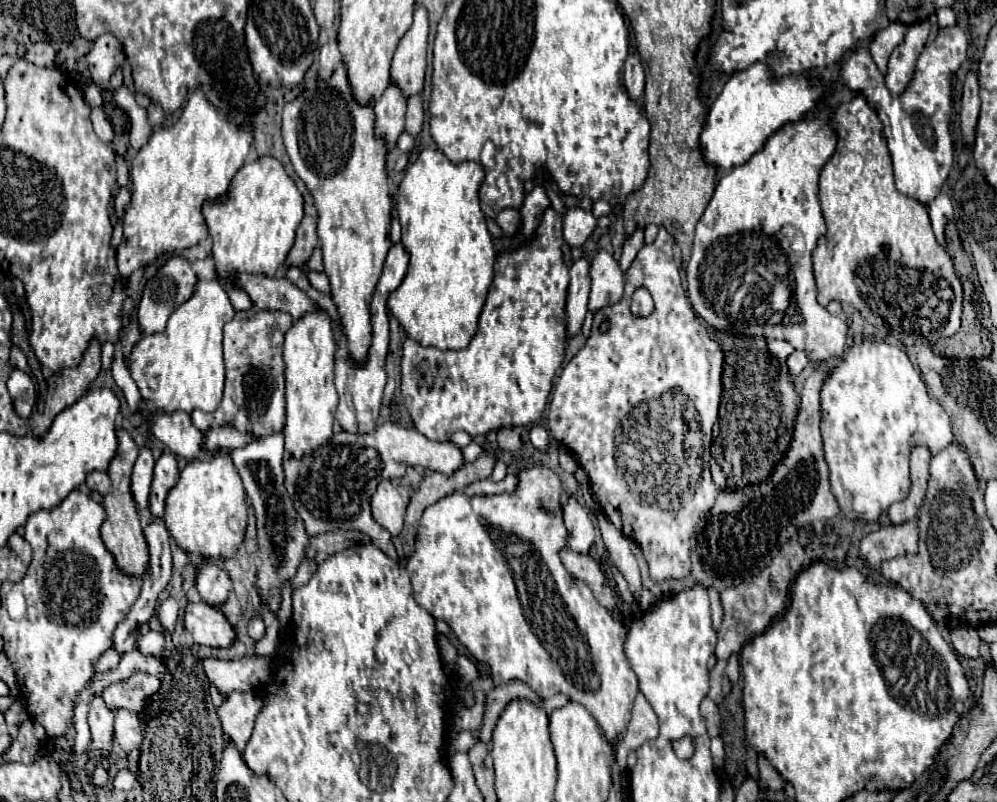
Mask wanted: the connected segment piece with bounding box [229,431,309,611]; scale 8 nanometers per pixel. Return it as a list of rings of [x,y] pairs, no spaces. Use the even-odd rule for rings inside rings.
[[[279,431],[269,437],[263,437],[261,441],[253,441],[243,449],[229,451],[229,455],[243,479],[247,499],[255,507],[259,549],[261,549],[261,557],[263,557],[263,565],[257,573],[255,587],[259,589],[261,599],[271,607],[271,611],[277,611],[277,607],[279,607],[281,583],[287,579],[293,579],[297,565],[301,563],[305,549],[309,545],[309,537],[303,533],[303,523],[297,517],[297,513],[291,505],[291,499],[285,495],[285,487],[283,487],[285,475],[281,469],[283,443],[285,443],[285,433]]]

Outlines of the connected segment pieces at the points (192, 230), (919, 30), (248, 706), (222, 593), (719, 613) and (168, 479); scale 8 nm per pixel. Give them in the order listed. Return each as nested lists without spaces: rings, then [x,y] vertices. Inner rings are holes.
[[[201,89],[193,91],[177,123],[173,123],[167,129],[161,127],[153,131],[151,139],[145,143],[145,147],[141,147],[131,165],[133,197],[123,219],[125,239],[117,249],[117,269],[123,277],[129,277],[135,269],[153,263],[155,257],[161,253],[193,247],[209,235],[201,207],[209,201],[211,203],[225,201],[235,173],[245,163],[251,143],[253,143],[253,125],[237,125],[235,121],[231,121],[223,111],[219,111],[213,103],[205,99]]]
[[[925,19],[909,25],[905,41],[897,45],[897,49],[893,49],[887,63],[887,75],[885,75],[885,83],[893,95],[899,95],[911,81],[915,61],[923,51],[927,37],[929,37],[929,21]]]
[[[257,691],[249,693],[231,693],[227,695],[225,703],[219,707],[217,715],[223,725],[223,733],[237,745],[239,751],[245,749],[257,715],[265,707],[265,701],[261,701],[261,695]]]
[[[201,563],[197,573],[197,591],[209,605],[223,605],[231,593],[229,575],[215,563]]]
[[[713,591],[713,607],[711,607],[711,619],[712,625],[716,630],[721,625],[721,617],[723,617],[723,609],[721,609],[721,603],[719,603],[719,597],[717,597],[717,593]]]
[[[161,455],[157,459],[157,463],[155,463],[151,497],[149,497],[149,509],[151,509],[153,517],[163,519],[167,493],[173,489],[173,485],[177,483],[177,479],[179,479],[179,469],[177,469],[175,455]]]

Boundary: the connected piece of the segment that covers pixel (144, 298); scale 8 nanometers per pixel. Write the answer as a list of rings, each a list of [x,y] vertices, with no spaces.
[[[183,257],[167,259],[167,263],[155,273],[155,277],[151,277],[145,283],[145,289],[143,289],[143,295],[141,295],[141,303],[139,303],[139,325],[141,325],[141,331],[145,335],[161,333],[165,329],[165,325],[167,325],[169,315],[175,311],[175,307],[179,307],[183,301],[187,301],[191,297],[195,283],[197,283],[197,277],[195,277],[191,265]]]

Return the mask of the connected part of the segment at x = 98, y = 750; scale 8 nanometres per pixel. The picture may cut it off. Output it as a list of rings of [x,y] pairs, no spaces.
[[[93,695],[91,709],[89,709],[89,727],[91,727],[91,755],[107,757],[113,737],[113,715],[115,711],[109,709],[101,695]]]

